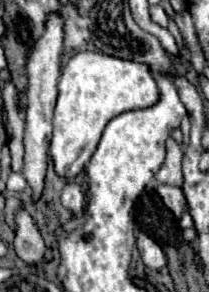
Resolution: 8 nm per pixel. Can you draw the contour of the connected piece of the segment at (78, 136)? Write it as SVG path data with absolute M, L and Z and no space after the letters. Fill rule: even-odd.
M77 52L61 72L53 114L49 158L61 178L77 176L97 150L107 122L131 108L147 108L159 100L157 84L145 64L119 60L101 52Z

